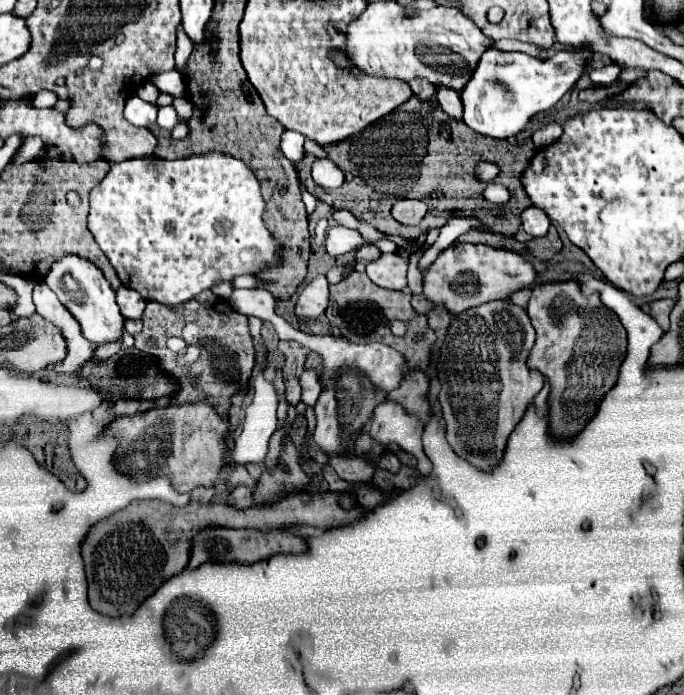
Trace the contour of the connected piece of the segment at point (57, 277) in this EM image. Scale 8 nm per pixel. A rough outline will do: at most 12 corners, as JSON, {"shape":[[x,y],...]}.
{"shape":[[80,256],[44,282],[92,346],[122,340],[124,318],[102,272]]}

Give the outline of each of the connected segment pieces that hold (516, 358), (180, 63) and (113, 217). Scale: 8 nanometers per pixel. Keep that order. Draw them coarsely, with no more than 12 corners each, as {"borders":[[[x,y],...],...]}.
{"borders":[[[526,310],[456,316],[438,360],[452,450],[480,470],[544,386]],[[178,28],[176,70],[184,70],[194,46]],[[110,166],[88,230],[124,286],[182,306],[282,264],[252,170]]]}

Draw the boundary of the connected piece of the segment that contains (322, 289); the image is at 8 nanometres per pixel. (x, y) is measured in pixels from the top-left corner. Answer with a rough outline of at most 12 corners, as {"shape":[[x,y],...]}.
{"shape":[[326,276],[308,282],[296,302],[300,324],[328,308]]}

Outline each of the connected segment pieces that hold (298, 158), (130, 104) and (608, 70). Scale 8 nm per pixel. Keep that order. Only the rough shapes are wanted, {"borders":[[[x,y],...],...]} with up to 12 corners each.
{"borders":[[[284,132],[282,152],[292,164],[304,158],[304,136]],[[132,94],[124,118],[134,126],[156,122],[156,104]],[[616,64],[590,70],[594,84],[610,86],[616,82],[620,68]]]}

